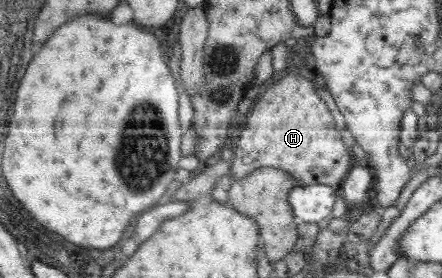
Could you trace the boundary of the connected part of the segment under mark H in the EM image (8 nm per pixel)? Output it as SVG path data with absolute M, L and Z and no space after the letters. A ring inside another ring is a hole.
M299 75L278 76L269 82L263 89L263 97L259 97L253 111L243 117L240 126L240 138L231 158L232 165L229 174L234 179L243 179L251 175L256 169L262 167L279 167L283 171L289 171L295 175L298 183L303 186L313 184L329 185L339 188L339 181L347 175L351 157L345 149L345 143L341 141L339 133L335 131L335 121L331 112L325 107L325 103L319 99L311 83Z

